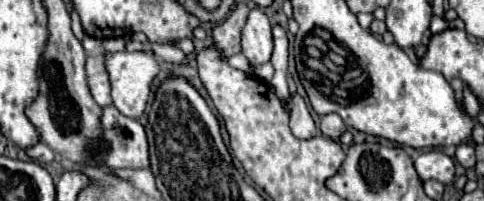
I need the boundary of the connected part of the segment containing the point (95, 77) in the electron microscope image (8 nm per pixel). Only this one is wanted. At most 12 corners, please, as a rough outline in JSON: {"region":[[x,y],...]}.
{"region":[[104,53],[86,59],[86,75],[94,101],[112,105]]}

